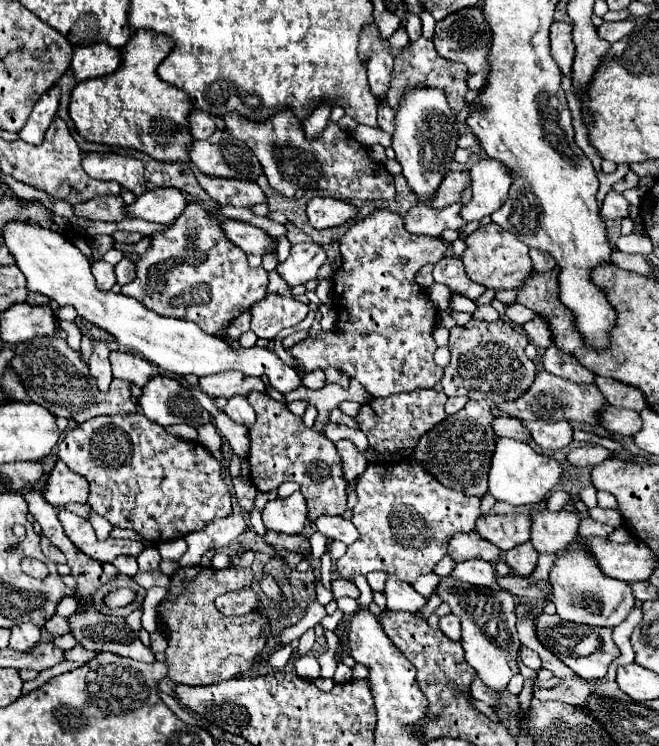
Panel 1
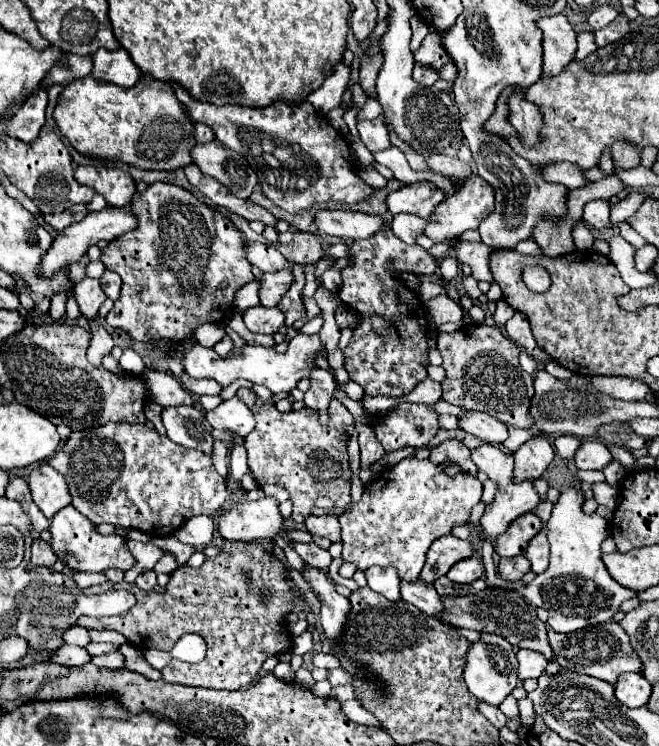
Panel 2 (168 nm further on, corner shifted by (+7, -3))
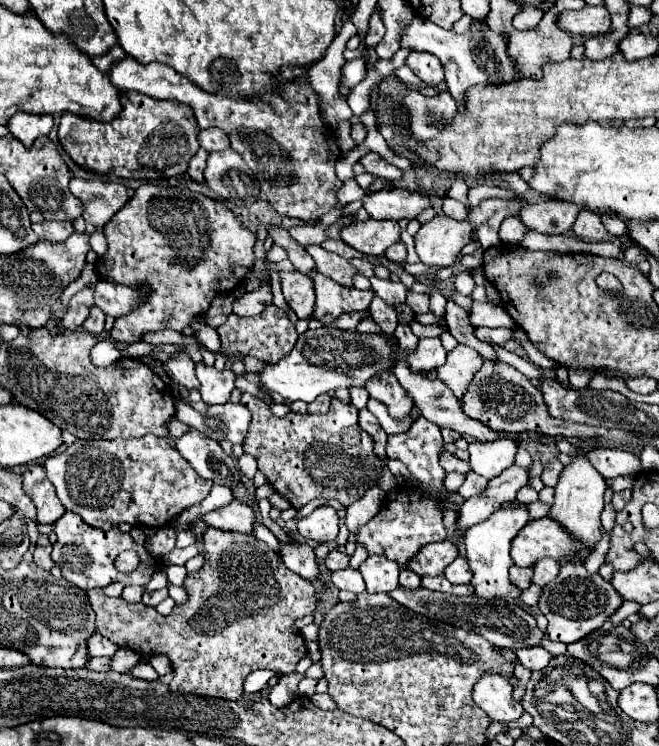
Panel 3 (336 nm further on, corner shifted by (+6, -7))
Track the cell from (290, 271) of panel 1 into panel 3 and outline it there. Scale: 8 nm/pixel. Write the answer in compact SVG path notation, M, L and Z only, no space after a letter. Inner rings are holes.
M270 280L262 282L262 286L252 290L252 292L244 292L234 302L234 314L256 316L256 314L260 314L266 308L266 304L272 304L272 286L270 286Z

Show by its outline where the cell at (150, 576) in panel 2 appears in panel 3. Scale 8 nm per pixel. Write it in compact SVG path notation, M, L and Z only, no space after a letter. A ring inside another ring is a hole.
M166 588L164 590L154 590L154 592L144 592L142 602L148 604L148 606L158 606L166 596L168 596L168 590Z

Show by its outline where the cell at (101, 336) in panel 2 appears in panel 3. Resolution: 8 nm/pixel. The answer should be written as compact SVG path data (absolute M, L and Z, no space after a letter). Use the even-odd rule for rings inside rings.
M96 306L92 308L88 320L84 322L84 328L86 328L92 336L100 336L100 334L104 334L104 314L100 312L100 308L96 308Z

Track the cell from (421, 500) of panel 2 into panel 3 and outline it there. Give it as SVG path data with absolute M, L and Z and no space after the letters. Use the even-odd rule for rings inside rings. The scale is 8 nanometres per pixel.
M418 418L408 432L388 436L388 458L402 462L410 470L414 484L404 488L396 498L386 498L380 512L368 524L358 528L356 544L362 544L368 554L386 554L386 558L394 560L400 568L408 568L410 558L414 558L424 544L446 540L442 524L444 510L458 514L460 506L448 500L450 492L444 488L446 472L438 464L443 446L440 428L426 418Z

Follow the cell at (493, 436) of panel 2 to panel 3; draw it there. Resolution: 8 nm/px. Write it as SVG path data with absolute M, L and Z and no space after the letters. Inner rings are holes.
M396 364L394 366L394 374L396 378L400 380L400 384L408 390L408 394L412 396L414 404L420 408L420 416L432 420L434 424L438 424L440 428L450 428L450 430L456 430L460 434L468 434L468 436L474 436L478 442L490 442L490 440L500 440L504 438L506 434L504 432L494 432L492 428L486 428L486 424L478 424L478 420L470 418L464 414L458 398L454 396L454 392L446 386L444 380L426 380L422 376L414 376L414 372L410 372L410 368L406 368L406 364Z

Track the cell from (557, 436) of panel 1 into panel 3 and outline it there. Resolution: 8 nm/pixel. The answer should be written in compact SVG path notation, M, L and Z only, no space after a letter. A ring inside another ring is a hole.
M510 466L502 476L492 478L482 494L468 498L458 516L458 530L466 532L470 526L486 520L494 510L498 510L504 502L514 502L516 494L522 486L530 484L530 468Z

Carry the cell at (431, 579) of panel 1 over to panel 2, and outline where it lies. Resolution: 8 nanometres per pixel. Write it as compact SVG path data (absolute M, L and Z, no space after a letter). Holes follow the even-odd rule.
M475 556L465 558L465 560L459 560L447 572L447 578L451 582L455 582L455 584L469 584L469 582L481 578L481 576L483 576L483 564Z

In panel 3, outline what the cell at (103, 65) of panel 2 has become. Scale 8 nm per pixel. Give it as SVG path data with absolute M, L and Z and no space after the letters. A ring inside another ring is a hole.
M132 56L114 62L108 76L122 92L136 90L152 98L182 102L194 110L200 128L216 126L224 130L230 136L232 150L242 154L244 162L256 174L264 196L280 214L300 220L320 220L336 206L342 182L336 178L334 164L340 148L334 130L320 116L318 96L306 78L282 86L280 96L266 92L262 100L244 100L206 94L174 68L160 62L144 66Z

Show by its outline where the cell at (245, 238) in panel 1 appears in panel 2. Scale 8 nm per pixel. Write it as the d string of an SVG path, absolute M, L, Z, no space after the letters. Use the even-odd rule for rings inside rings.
M249 242L247 244L247 260L257 266L261 272L279 272L279 270L291 270L291 264L283 258L283 254L269 244Z

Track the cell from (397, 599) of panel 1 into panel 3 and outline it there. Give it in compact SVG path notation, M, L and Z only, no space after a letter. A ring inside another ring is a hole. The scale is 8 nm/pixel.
M368 556L368 560L360 566L360 574L364 576L366 590L370 594L390 594L400 586L400 568L386 556Z

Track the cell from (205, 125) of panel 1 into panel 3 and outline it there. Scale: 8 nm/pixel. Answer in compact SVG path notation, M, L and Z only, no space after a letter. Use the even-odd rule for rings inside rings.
M206 128L206 130L200 130L198 140L200 140L200 146L202 146L206 152L230 148L230 140L228 140L228 136L226 136L220 128Z

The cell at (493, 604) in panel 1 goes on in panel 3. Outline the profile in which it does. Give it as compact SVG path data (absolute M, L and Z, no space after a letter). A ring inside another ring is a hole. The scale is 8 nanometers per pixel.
M486 672L482 680L474 686L472 698L476 706L480 706L492 720L496 722L512 722L520 718L524 712L514 704L514 684L510 682L514 676L502 676L502 672Z

